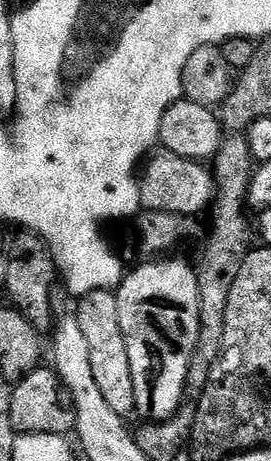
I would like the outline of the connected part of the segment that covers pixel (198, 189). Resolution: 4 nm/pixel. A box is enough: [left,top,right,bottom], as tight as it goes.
[138,151,216,217]

